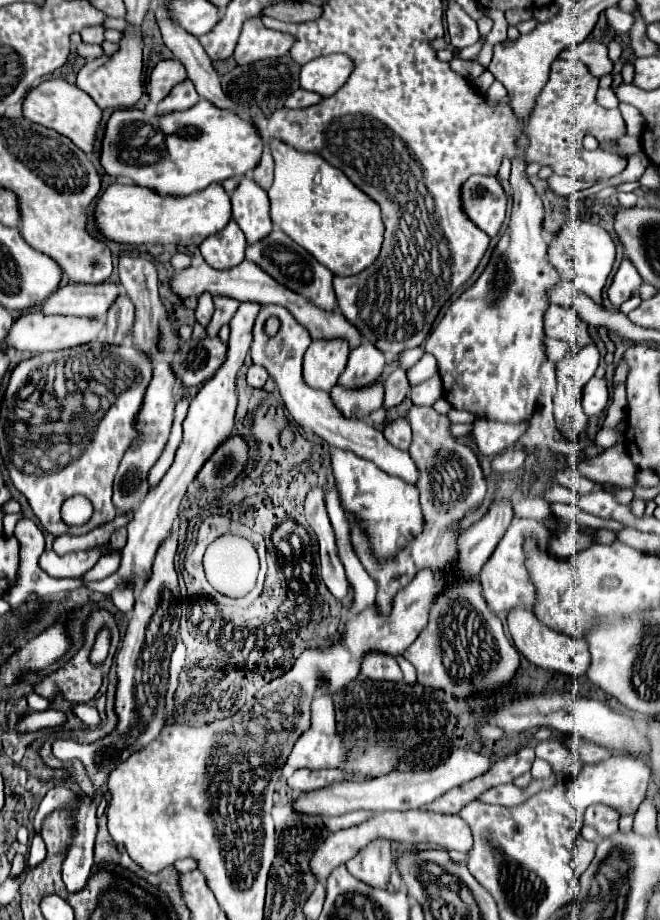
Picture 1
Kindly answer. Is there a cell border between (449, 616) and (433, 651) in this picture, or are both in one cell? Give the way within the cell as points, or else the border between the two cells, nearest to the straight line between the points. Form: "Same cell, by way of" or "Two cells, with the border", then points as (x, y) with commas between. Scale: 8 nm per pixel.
Same cell, by way of (437, 633)

